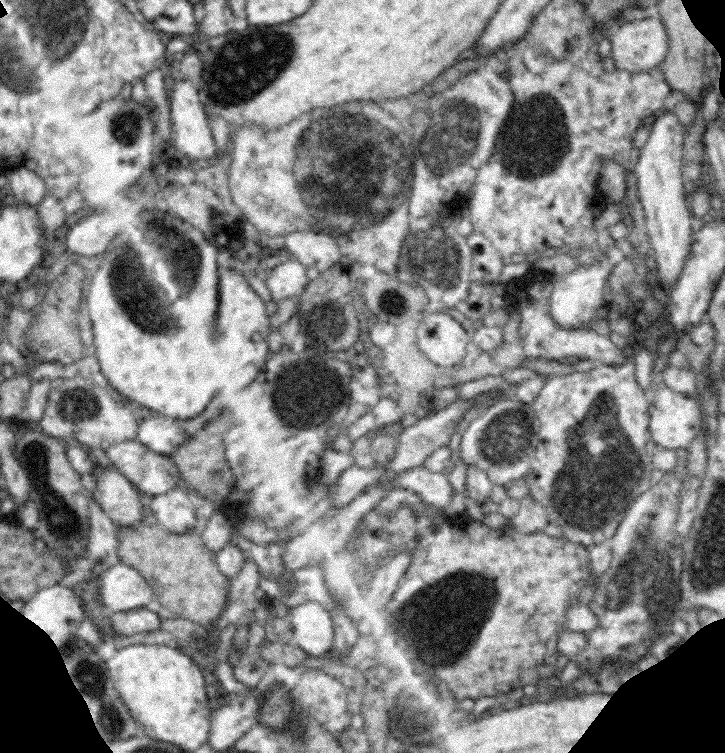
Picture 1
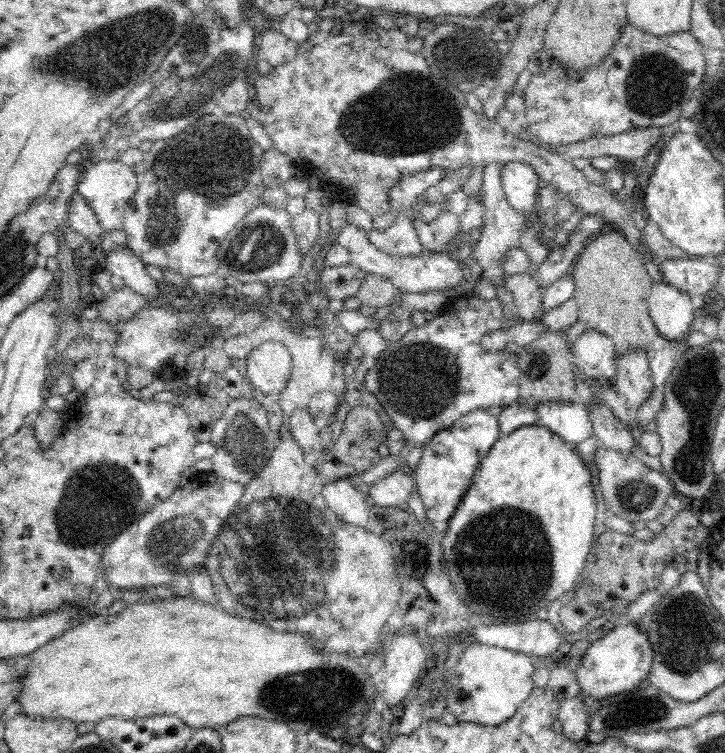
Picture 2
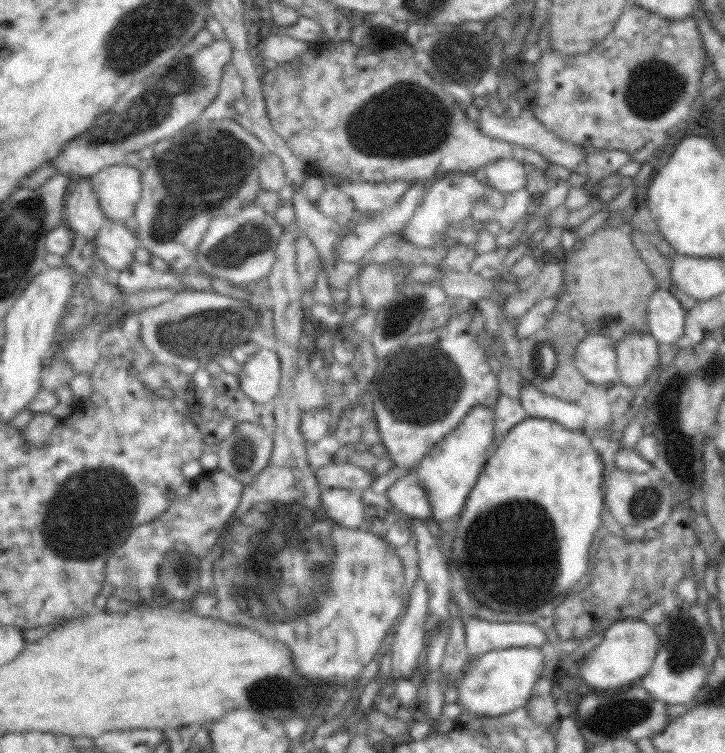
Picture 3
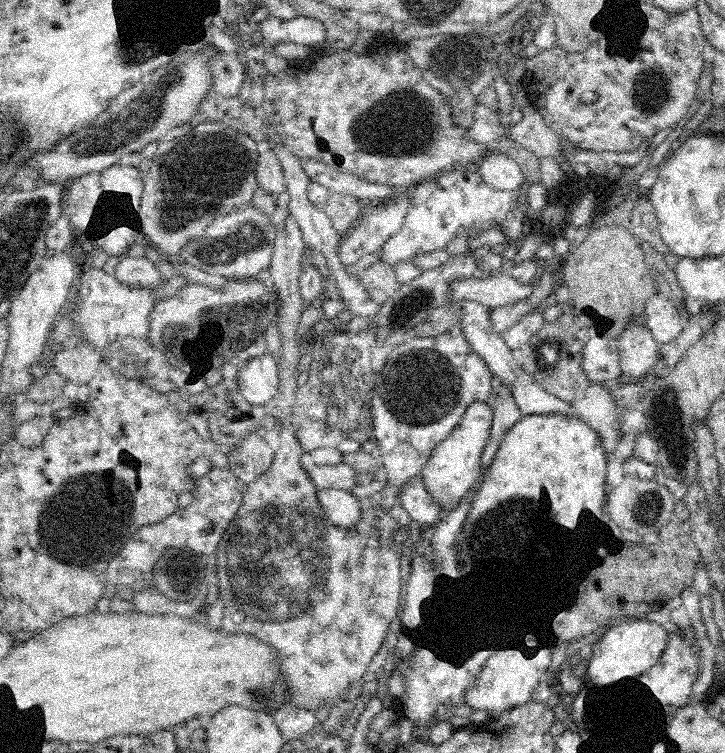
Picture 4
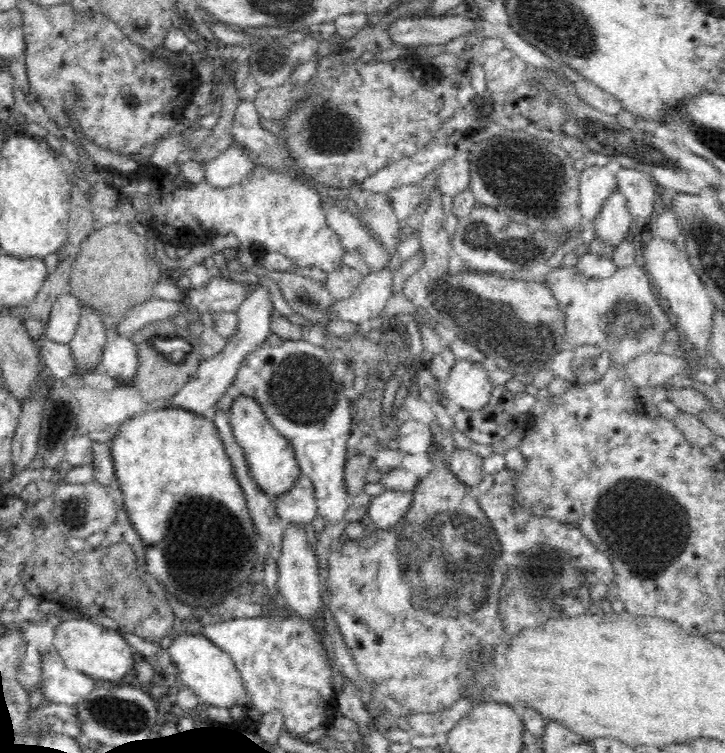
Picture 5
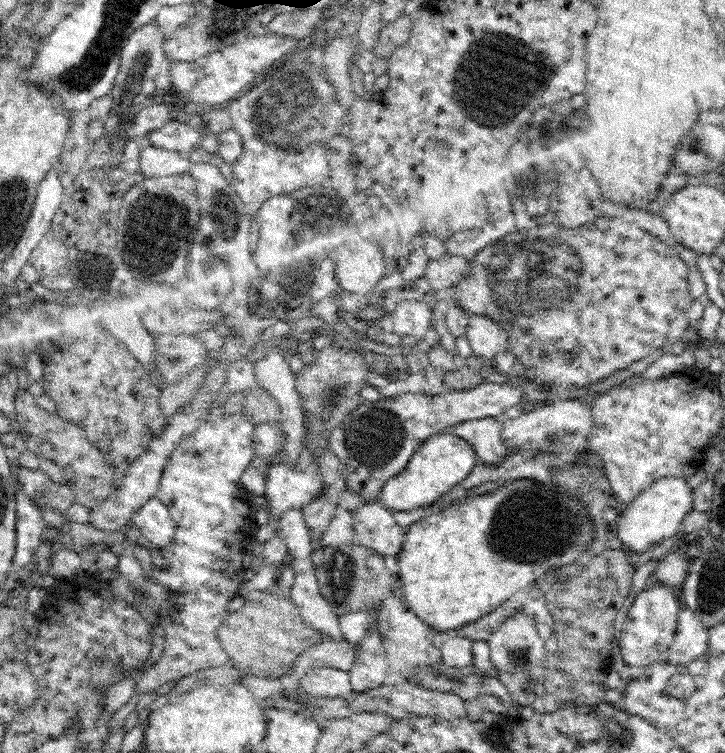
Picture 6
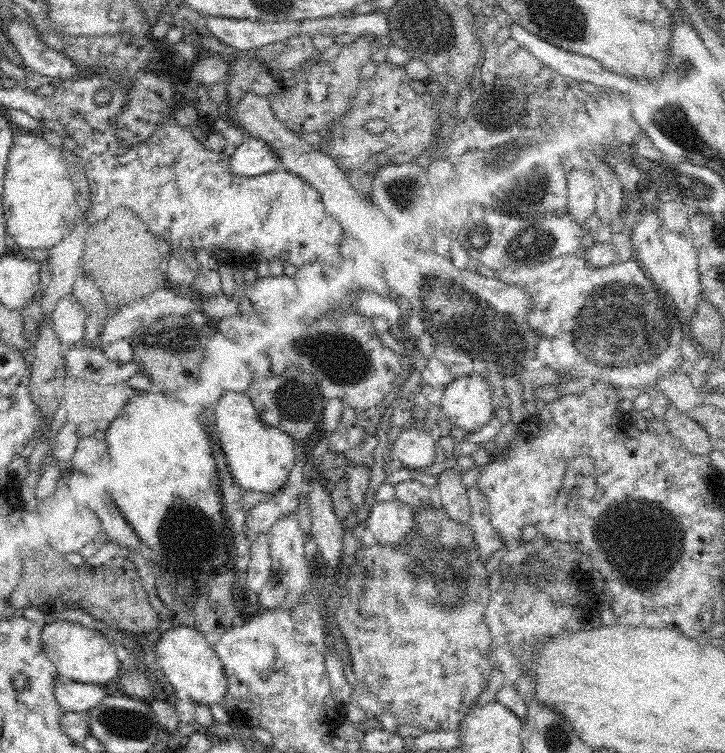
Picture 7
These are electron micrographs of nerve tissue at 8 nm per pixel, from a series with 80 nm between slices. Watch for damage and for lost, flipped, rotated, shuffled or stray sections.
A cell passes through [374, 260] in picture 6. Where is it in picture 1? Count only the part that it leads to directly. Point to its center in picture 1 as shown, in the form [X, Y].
[443, 342]

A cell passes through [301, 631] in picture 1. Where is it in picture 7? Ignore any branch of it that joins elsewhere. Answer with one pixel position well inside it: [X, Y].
[253, 157]

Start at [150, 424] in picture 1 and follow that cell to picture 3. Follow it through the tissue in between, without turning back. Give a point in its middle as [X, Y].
[537, 404]

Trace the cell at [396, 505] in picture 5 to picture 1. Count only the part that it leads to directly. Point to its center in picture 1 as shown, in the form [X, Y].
[316, 250]

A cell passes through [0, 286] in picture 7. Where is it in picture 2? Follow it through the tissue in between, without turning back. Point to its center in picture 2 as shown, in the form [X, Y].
[696, 277]

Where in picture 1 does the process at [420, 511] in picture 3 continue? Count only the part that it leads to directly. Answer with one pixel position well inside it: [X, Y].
[289, 280]

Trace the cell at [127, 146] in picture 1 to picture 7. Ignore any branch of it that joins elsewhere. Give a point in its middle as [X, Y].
[188, 663]

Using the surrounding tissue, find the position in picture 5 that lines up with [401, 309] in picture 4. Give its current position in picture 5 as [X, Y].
[323, 309]

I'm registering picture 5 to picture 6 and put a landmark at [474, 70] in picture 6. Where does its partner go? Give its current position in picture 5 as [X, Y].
[655, 508]

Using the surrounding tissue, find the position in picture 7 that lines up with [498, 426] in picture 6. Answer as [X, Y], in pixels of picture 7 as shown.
[296, 521]

